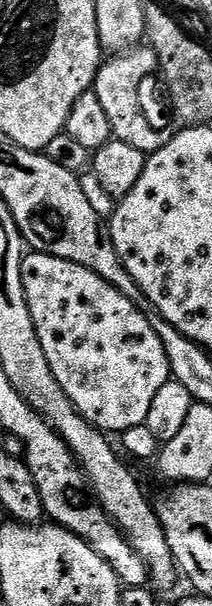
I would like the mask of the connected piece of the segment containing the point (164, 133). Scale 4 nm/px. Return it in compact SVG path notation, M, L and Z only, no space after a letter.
M136 47L105 60L100 66L94 86L94 92L106 110L106 116L110 118L113 138L135 147L145 155L166 147L178 129L165 98L156 94L158 81L152 76L157 76L159 68L160 58L151 47Z

